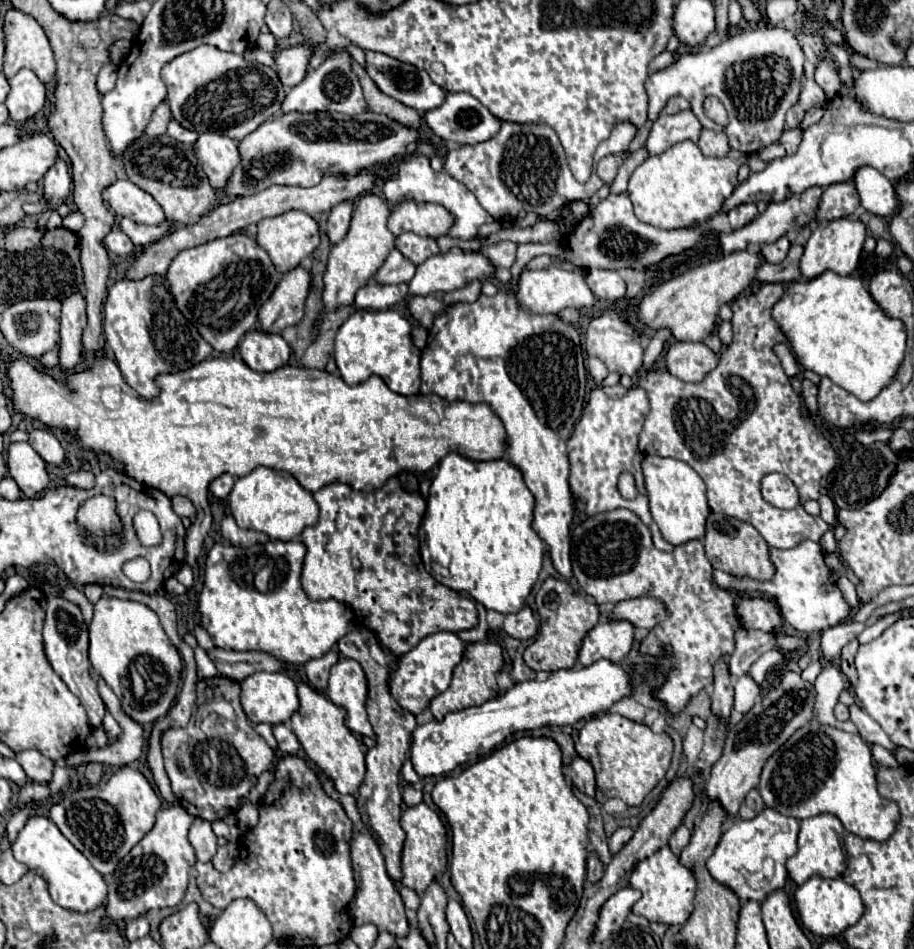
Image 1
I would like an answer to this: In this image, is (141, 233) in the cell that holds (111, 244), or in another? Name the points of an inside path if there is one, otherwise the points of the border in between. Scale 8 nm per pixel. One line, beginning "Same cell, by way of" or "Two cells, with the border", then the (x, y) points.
Two cells, with the border (116, 225), (120, 227), (120, 229), (133, 241), (133, 244), (135, 246)

